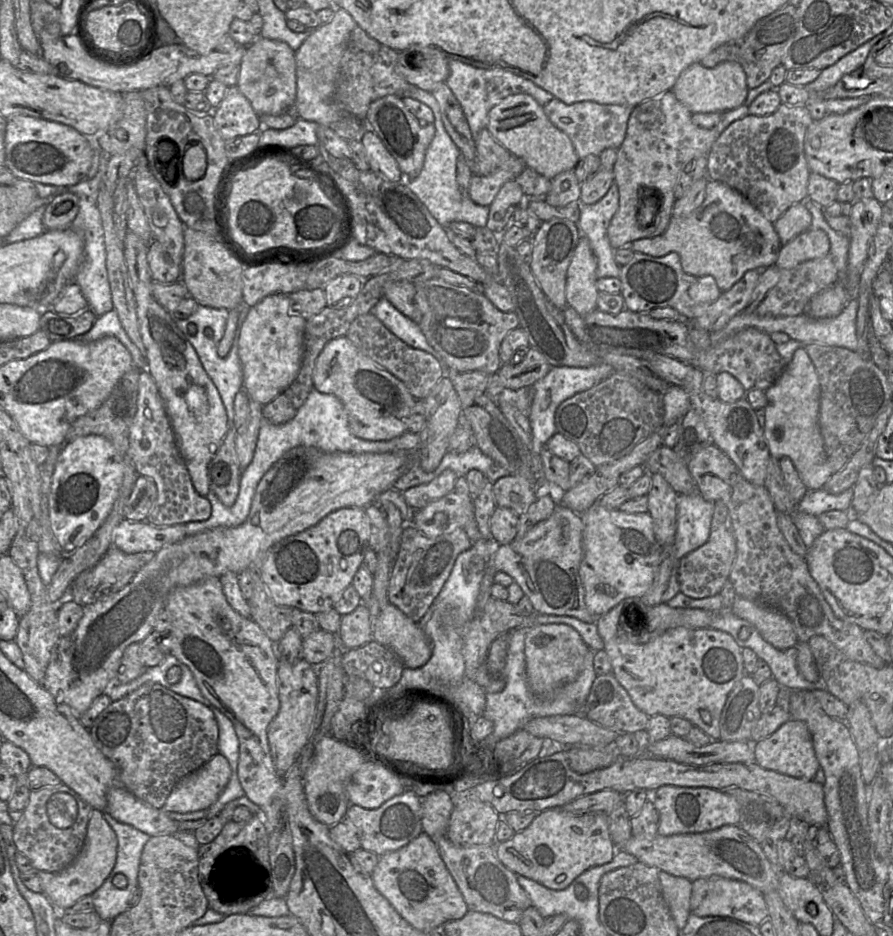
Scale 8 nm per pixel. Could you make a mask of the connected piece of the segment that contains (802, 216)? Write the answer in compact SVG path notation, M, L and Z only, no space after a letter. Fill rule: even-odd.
M804 202L789 207L773 224L782 245L810 228L812 216Z

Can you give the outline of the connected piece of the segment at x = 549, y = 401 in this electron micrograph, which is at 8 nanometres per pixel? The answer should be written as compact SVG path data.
M602 362L590 367L551 367L548 373L532 385L534 397L527 417L531 426L533 444L531 452L537 453L545 447L547 441L556 433L555 413L559 405L575 394L586 391L601 381L607 379L614 370L607 363Z

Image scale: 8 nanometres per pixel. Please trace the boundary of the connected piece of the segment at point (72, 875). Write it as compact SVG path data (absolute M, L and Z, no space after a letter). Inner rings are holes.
M93 809L87 826L83 848L78 857L60 872L38 871L42 893L59 911L67 911L77 901L97 891L112 872L117 860L116 833L103 817L103 812Z

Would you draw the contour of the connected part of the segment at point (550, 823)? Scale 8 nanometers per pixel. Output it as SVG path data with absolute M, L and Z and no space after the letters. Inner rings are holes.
M562 808L538 812L531 824L507 841L494 845L497 858L516 875L553 890L567 888L589 868L610 862L617 852L609 832L606 812L570 814Z

